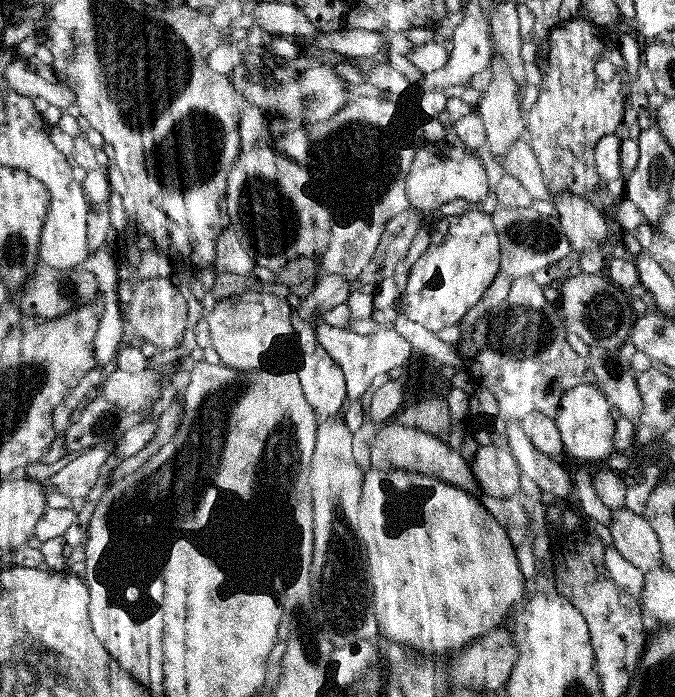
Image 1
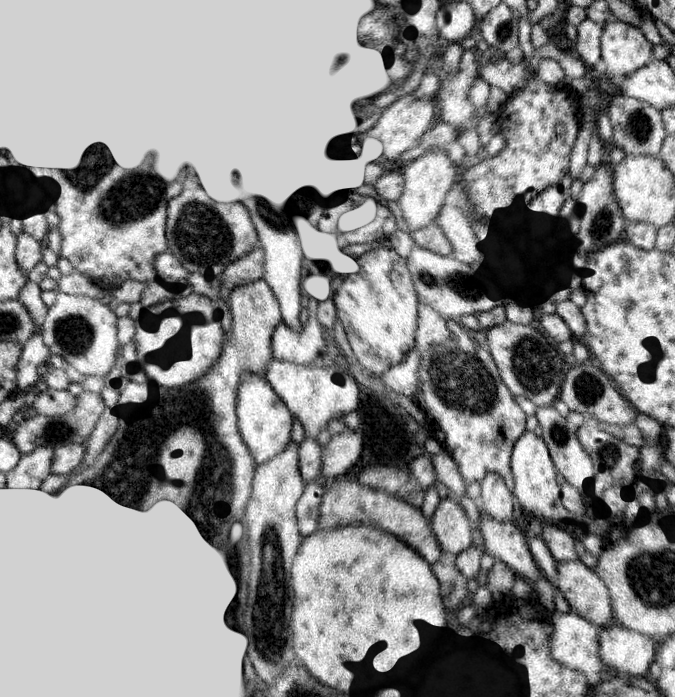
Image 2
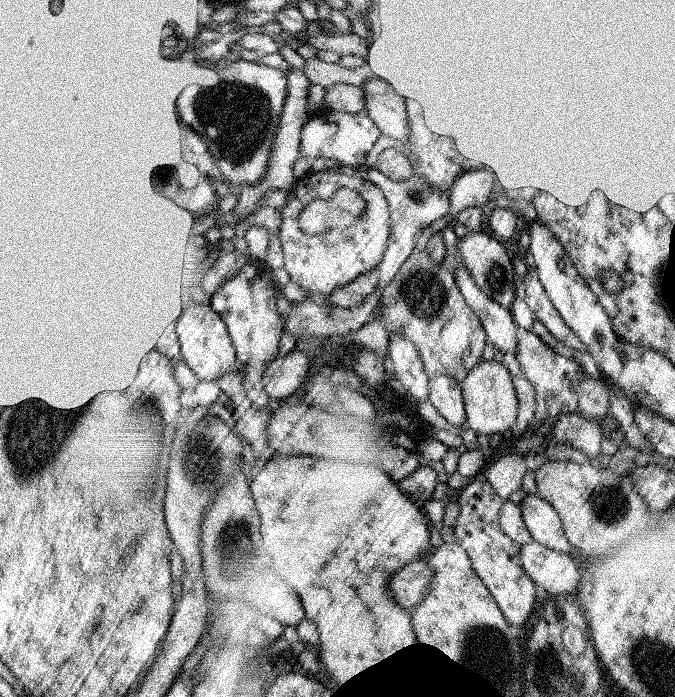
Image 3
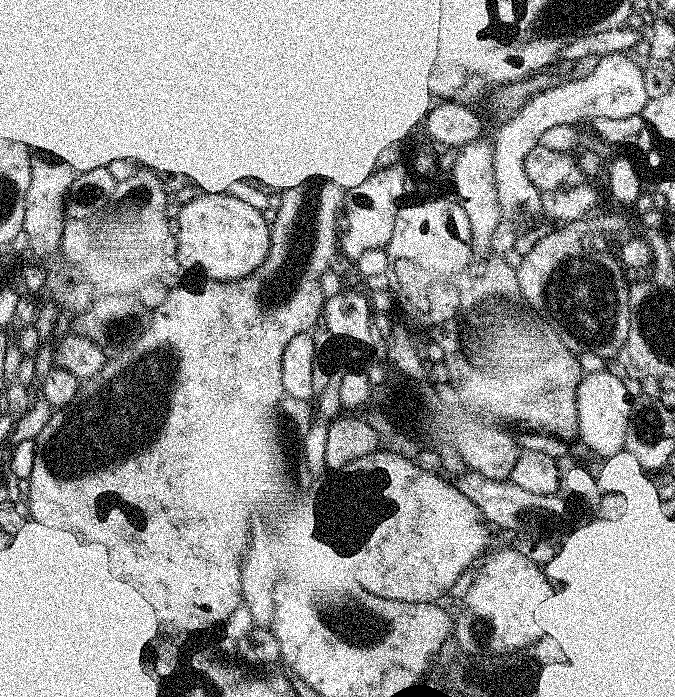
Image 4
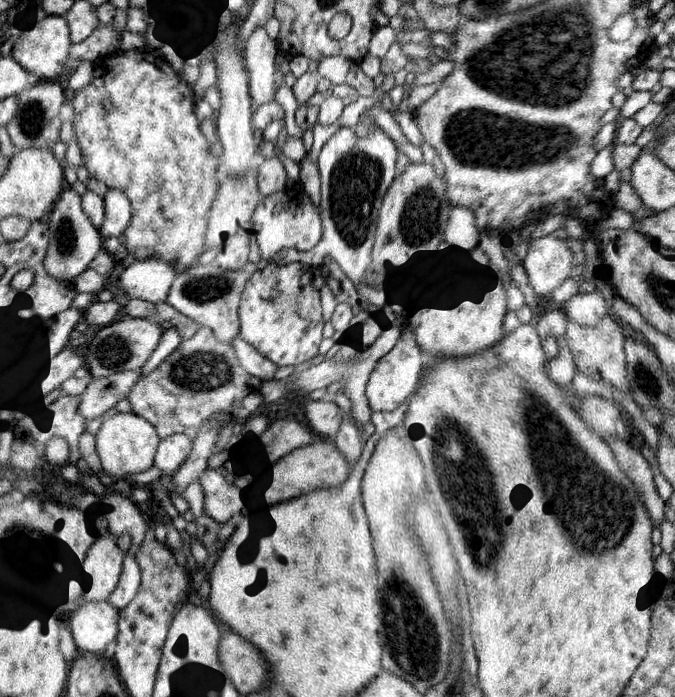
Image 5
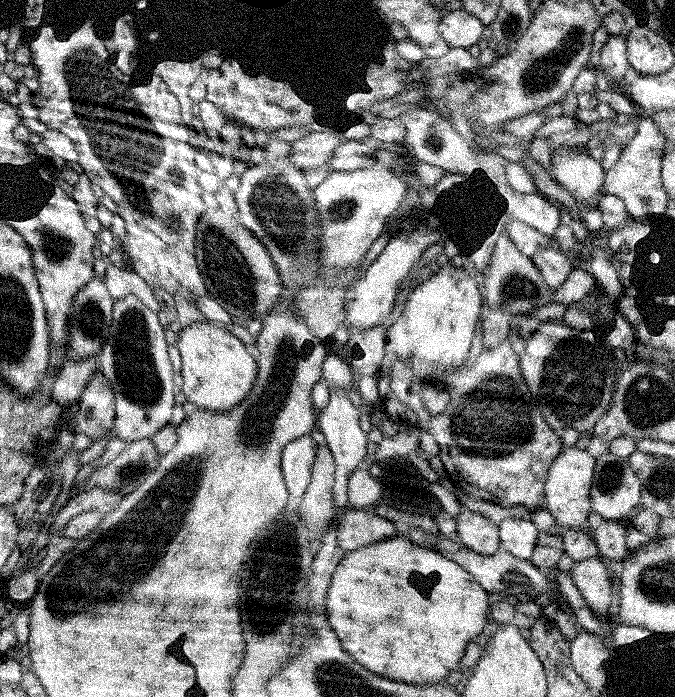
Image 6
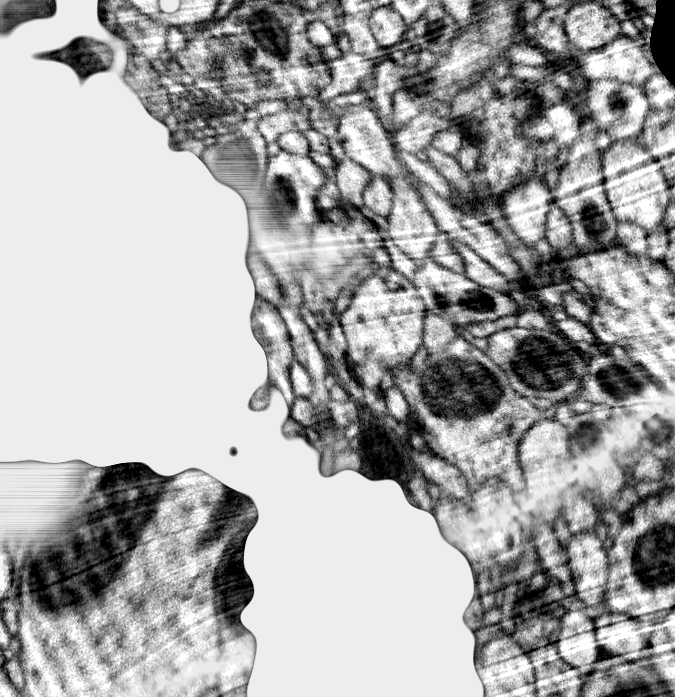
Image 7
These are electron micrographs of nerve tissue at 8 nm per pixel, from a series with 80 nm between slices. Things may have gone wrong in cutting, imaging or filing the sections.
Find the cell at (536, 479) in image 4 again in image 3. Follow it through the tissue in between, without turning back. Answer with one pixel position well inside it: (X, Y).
(445, 394)

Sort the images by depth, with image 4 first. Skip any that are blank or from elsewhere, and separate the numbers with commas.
4, 6, 7, 2, 1, 5, 3

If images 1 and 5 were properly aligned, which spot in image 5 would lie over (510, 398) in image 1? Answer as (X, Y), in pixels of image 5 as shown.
(202, 429)

